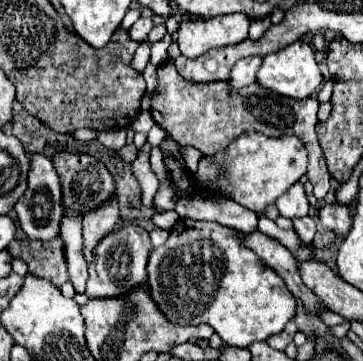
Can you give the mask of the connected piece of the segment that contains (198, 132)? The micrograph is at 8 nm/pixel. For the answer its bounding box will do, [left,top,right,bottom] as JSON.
[151,61,331,199]

